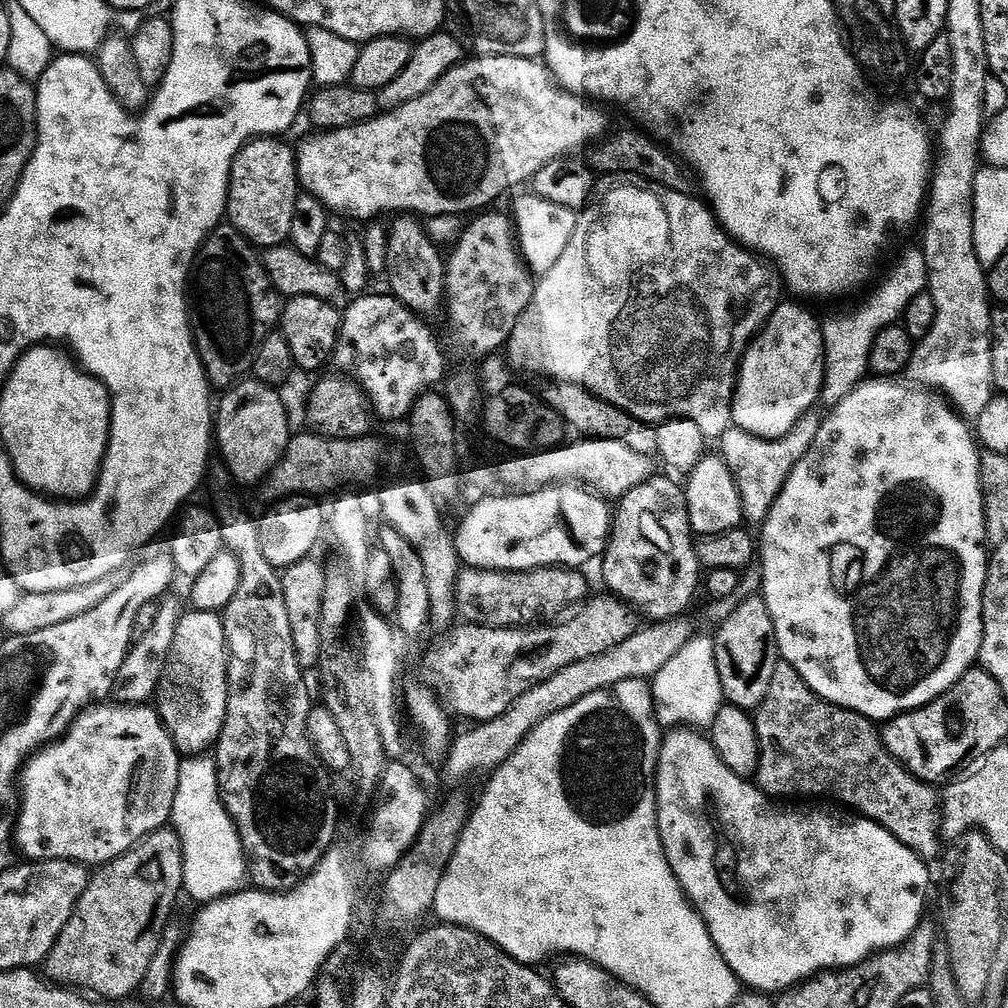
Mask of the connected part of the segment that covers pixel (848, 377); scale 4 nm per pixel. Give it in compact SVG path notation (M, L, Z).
M923 247L912 248L888 273L884 281L845 316L836 316L833 320L824 320L824 383L818 397L825 409L832 409L849 396L855 388L865 383L868 371L868 354L874 338L883 328L891 328L896 320L920 295L925 295L927 287L927 257Z

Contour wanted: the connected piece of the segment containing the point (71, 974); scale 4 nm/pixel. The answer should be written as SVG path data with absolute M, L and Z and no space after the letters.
M168 826L151 832L118 859L97 867L91 873L86 890L76 904L70 922L66 922L52 953L48 955L47 979L60 986L75 986L80 990L89 988L93 997L105 996L106 999L117 1002L129 999L139 989L142 978L146 978L146 970L150 970L150 961L158 950L160 937L170 922L171 916L168 915L171 914L176 899L182 896L184 872L164 874L162 870L166 864L170 864L168 868L172 868L174 864L178 864L178 868L184 868L184 844L177 832Z

